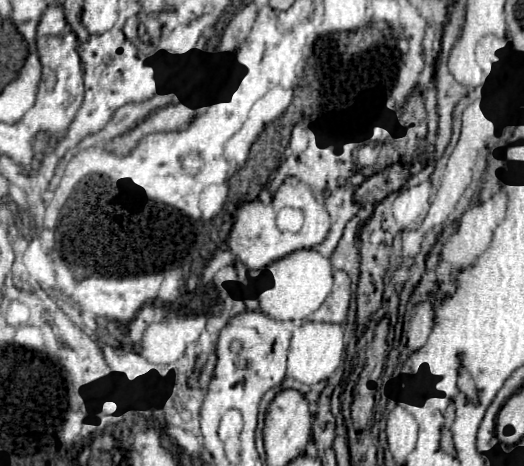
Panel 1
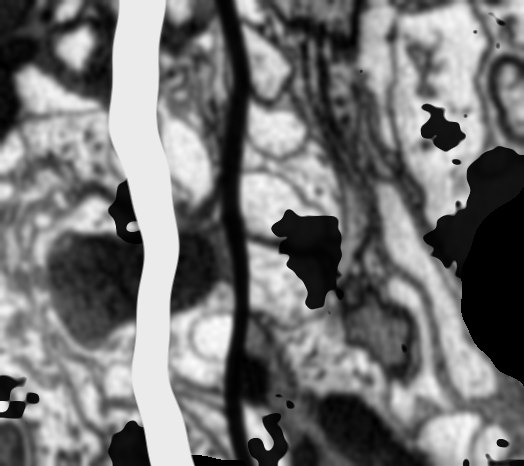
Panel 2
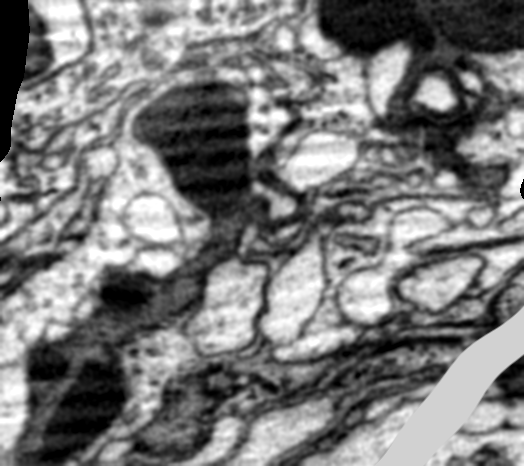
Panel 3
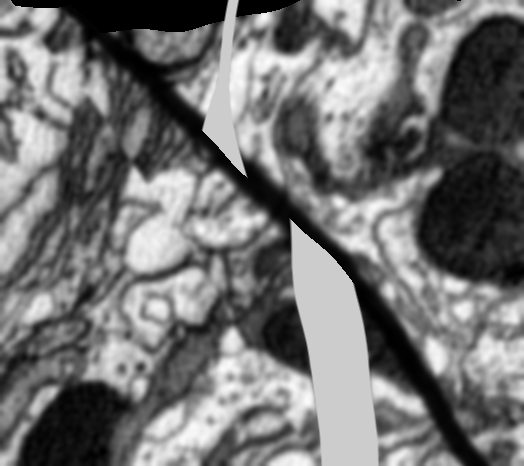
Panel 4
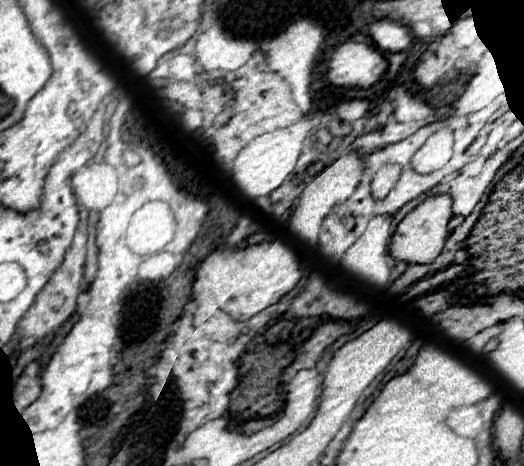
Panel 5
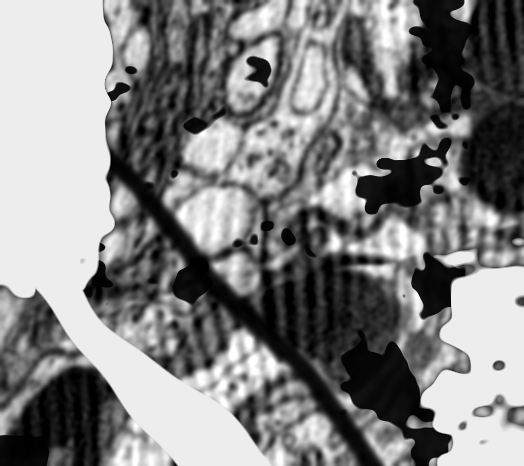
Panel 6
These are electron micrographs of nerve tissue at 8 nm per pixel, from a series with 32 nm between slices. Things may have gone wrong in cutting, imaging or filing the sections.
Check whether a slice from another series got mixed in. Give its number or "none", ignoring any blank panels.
none

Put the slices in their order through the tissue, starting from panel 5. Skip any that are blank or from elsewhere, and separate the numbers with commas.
5, 2, 3, 6, 1, 4

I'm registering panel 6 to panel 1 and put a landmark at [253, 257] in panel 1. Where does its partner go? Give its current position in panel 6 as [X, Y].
[239, 262]

